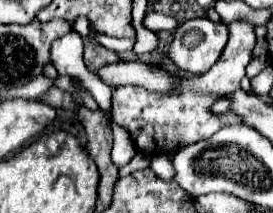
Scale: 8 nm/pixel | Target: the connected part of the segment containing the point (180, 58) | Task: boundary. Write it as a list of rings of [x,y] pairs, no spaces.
[[[207,17],[189,19],[177,29],[169,57],[181,71],[203,75],[221,57],[227,37],[229,29],[223,23],[213,23]]]

